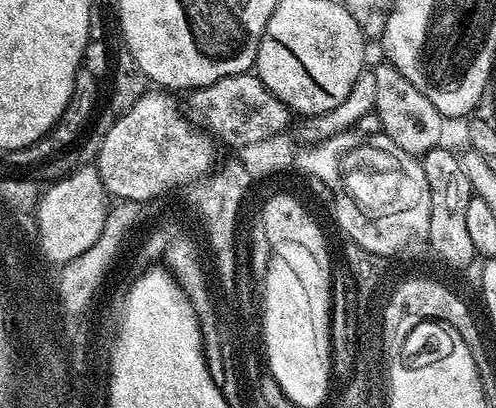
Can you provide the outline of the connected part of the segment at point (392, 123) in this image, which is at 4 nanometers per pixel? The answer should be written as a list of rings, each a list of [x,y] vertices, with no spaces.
[[[389,61],[373,68],[376,77],[376,99],[374,112],[380,117],[382,132],[388,135],[401,150],[421,155],[437,148],[443,141],[445,118],[436,107],[414,87]]]

